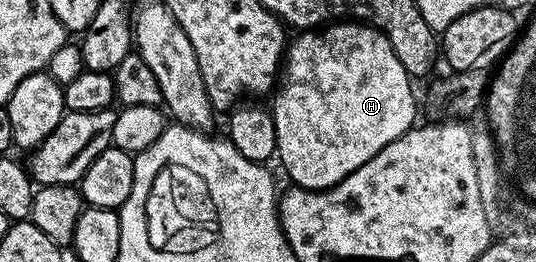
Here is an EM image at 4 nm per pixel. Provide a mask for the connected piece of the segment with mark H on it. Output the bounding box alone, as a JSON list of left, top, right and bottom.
[273,21,416,191]

